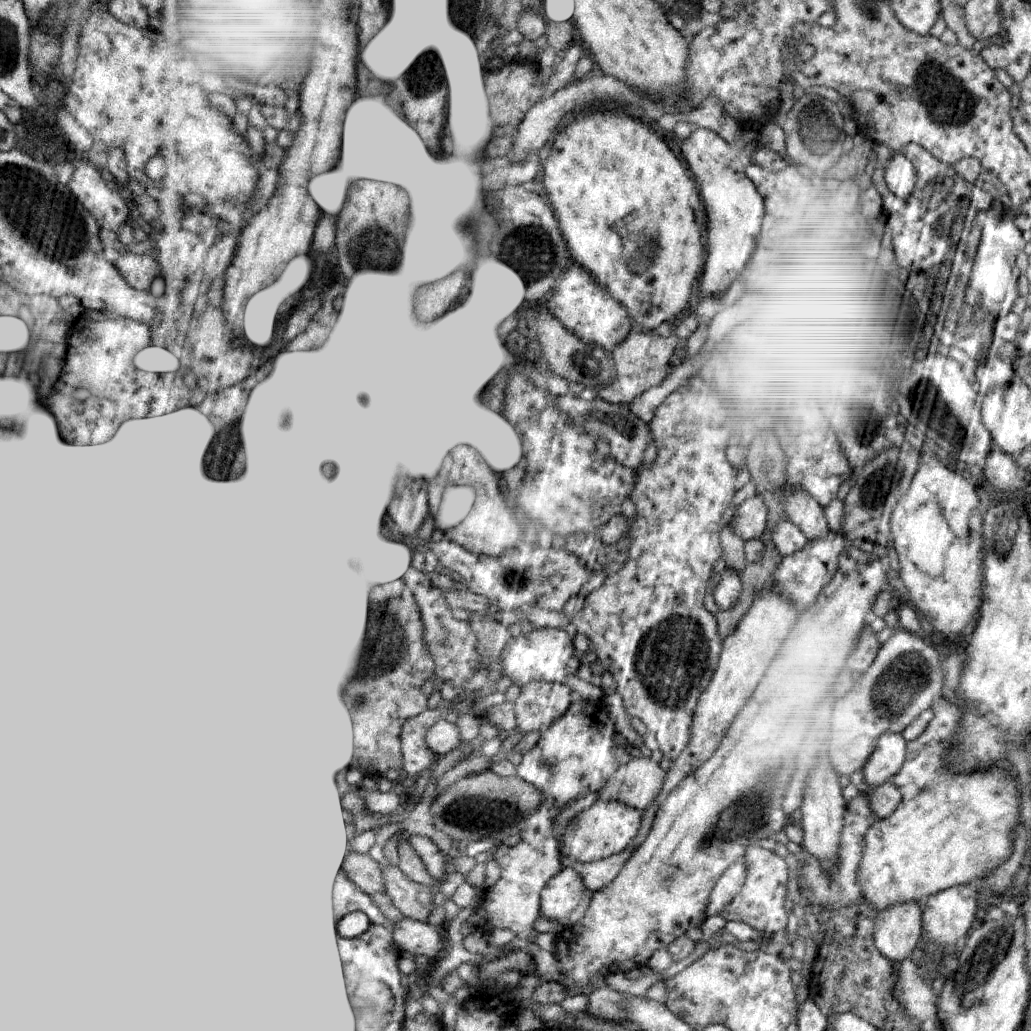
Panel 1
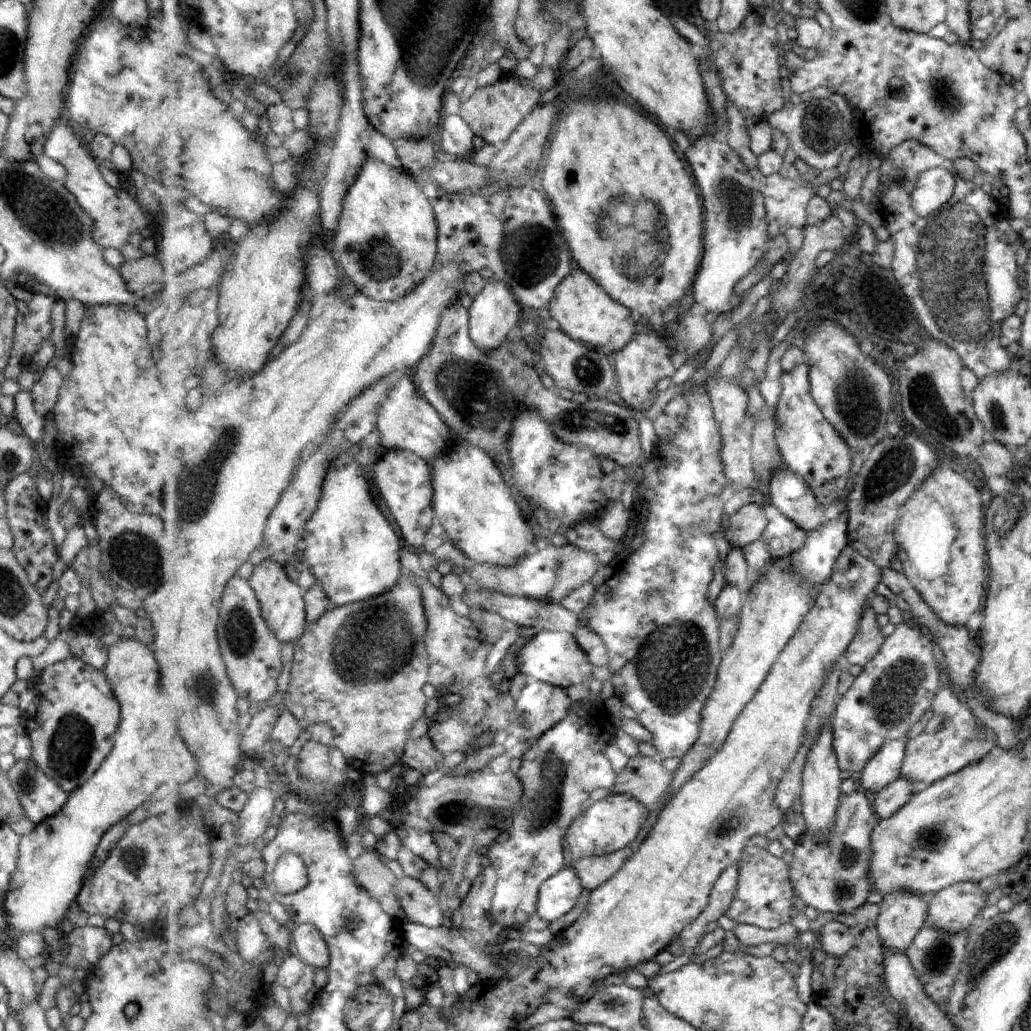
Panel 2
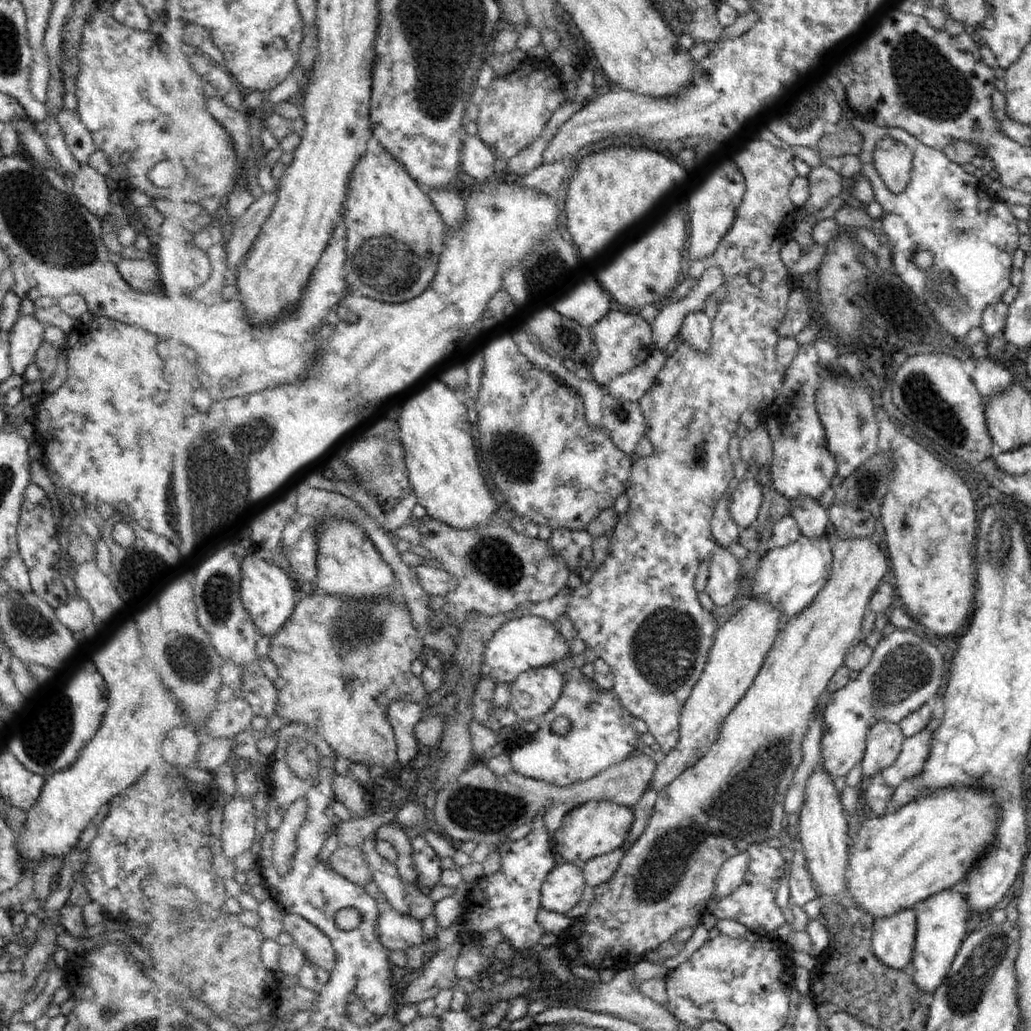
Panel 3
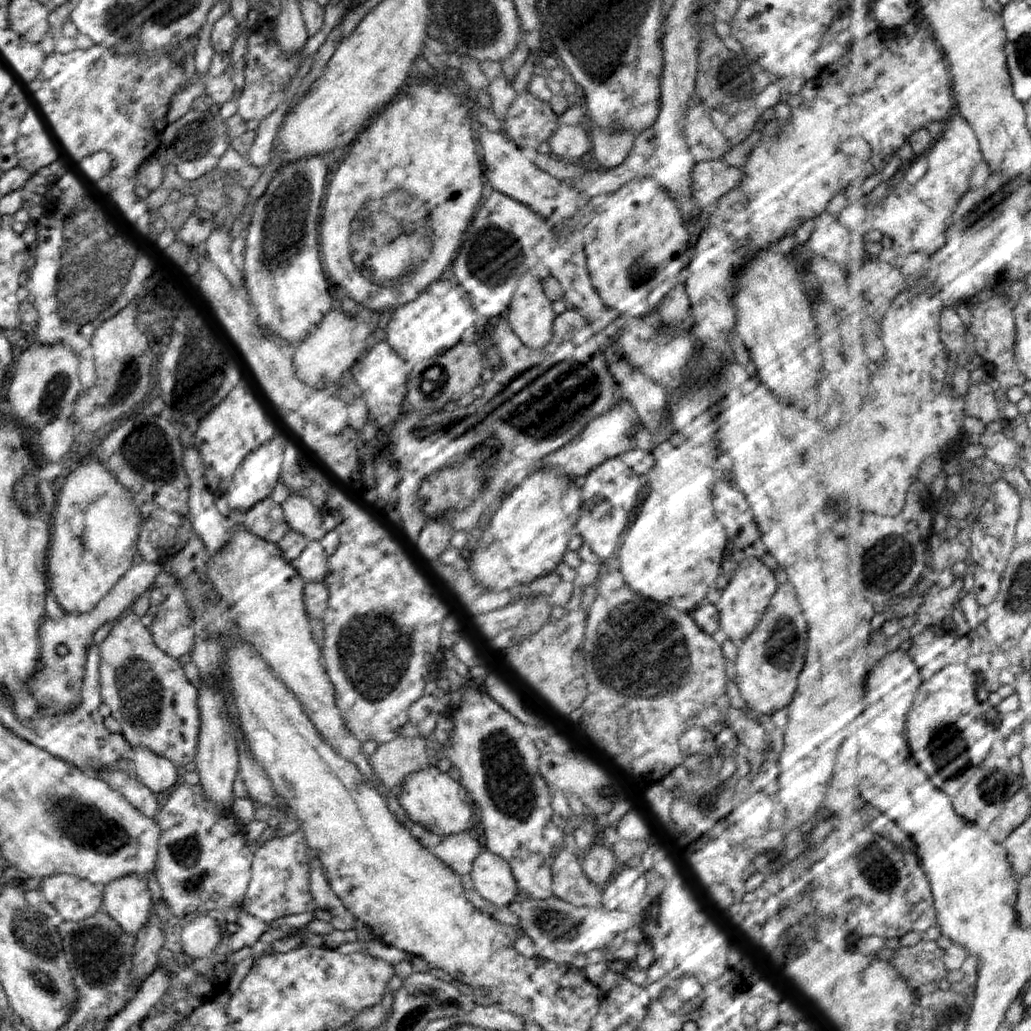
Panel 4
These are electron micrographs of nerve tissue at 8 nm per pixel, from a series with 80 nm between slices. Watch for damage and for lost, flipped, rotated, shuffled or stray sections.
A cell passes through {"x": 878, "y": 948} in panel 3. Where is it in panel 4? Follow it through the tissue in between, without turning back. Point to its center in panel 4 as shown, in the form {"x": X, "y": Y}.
{"x": 127, "y": 900}

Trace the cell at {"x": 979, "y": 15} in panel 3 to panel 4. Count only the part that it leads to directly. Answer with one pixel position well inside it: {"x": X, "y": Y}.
{"x": 29, "y": 19}

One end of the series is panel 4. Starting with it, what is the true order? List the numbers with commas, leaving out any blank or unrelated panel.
4, 2, 1, 3

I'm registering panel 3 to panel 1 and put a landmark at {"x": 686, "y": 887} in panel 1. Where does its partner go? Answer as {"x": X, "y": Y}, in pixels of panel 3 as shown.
{"x": 683, "y": 883}

